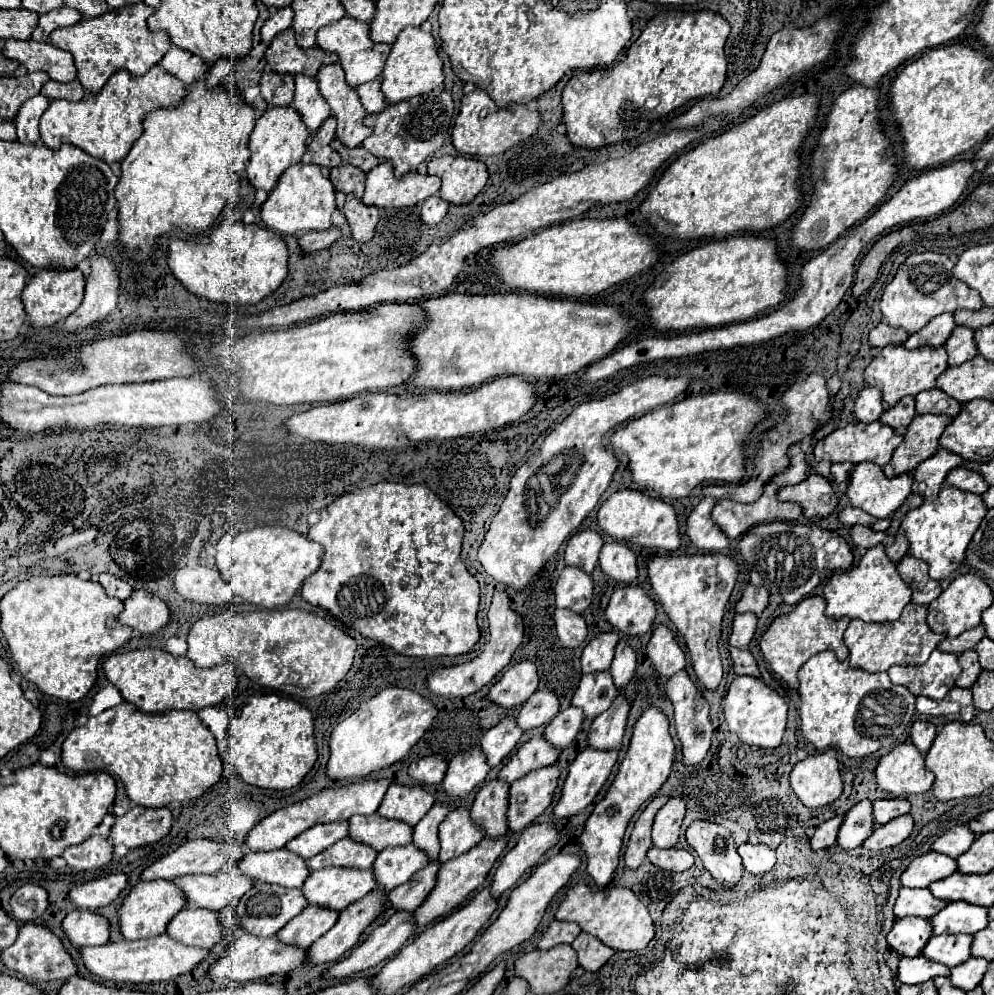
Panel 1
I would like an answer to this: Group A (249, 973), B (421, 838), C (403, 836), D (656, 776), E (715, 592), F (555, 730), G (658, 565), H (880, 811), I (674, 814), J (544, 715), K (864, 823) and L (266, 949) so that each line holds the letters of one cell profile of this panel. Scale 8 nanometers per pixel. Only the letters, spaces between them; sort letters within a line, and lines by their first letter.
A L
B
C
D
E G
F
H
I
J
K

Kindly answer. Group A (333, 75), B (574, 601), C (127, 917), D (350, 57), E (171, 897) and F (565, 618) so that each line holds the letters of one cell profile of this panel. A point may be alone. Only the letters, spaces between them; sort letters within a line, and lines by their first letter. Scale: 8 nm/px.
A
B
C E
D
F

